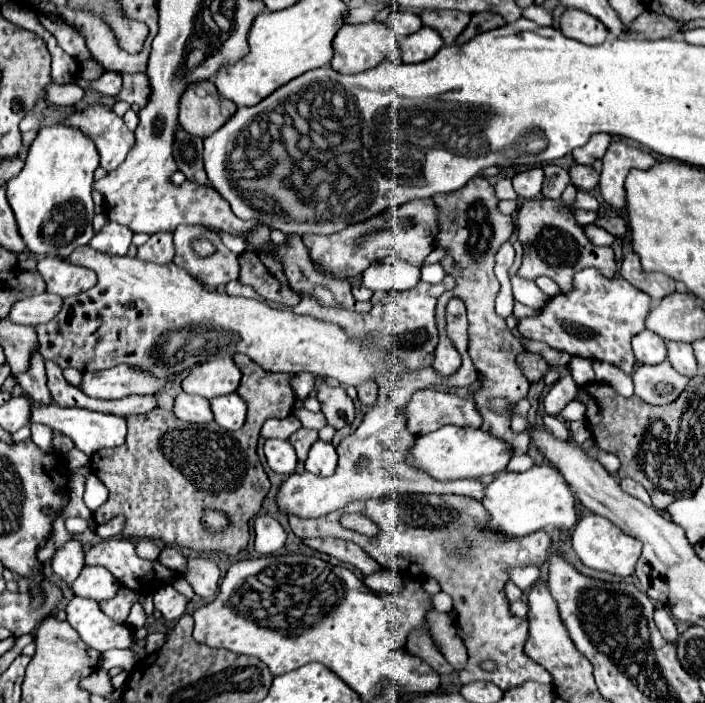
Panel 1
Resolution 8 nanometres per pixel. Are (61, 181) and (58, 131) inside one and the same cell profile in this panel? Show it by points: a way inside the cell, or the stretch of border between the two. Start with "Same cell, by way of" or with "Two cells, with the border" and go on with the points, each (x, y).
Same cell, by way of (60, 156)

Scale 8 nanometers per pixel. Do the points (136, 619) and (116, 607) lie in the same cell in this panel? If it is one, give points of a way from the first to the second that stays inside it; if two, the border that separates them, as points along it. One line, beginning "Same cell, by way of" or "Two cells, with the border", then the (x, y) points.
Two cells, with the border (126, 623), (126, 619), (129, 617), (131, 608), (138, 601)

